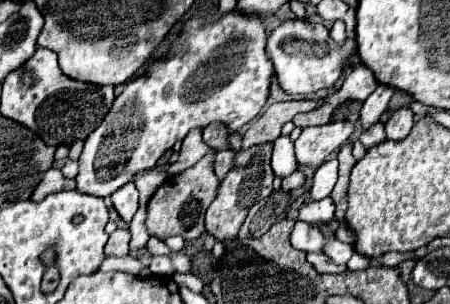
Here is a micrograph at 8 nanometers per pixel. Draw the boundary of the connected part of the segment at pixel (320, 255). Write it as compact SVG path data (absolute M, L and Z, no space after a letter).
M314 252L314 254L308 254L308 262L318 268L318 272L328 272L328 274L334 274L334 272L344 272L346 266L338 266L334 264L324 252Z

